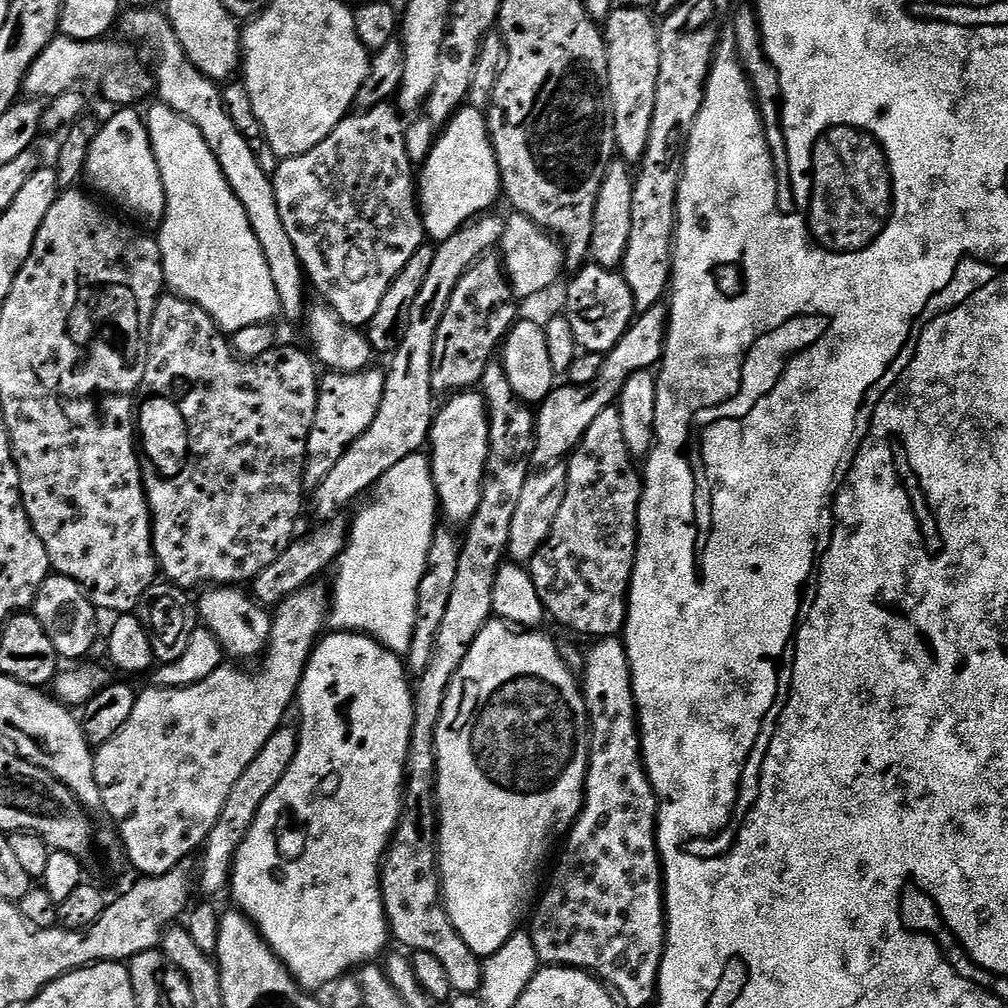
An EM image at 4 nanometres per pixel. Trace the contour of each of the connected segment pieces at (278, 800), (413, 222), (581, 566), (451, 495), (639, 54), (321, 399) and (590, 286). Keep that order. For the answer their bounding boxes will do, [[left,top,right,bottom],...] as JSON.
[[230,630,414,994],[272,102,426,326],[530,406,642,638],[430,390,490,525],[604,6,660,165],[304,367,385,490],[566,262,638,354]]

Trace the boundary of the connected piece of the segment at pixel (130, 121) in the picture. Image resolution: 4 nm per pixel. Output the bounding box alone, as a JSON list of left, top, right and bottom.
[83,106,166,229]

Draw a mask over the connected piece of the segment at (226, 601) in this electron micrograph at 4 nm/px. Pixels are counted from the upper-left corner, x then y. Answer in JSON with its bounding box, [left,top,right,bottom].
[198,586,273,662]

